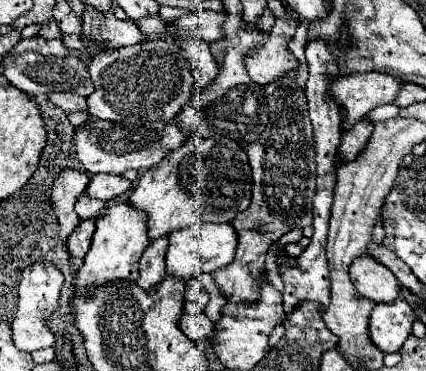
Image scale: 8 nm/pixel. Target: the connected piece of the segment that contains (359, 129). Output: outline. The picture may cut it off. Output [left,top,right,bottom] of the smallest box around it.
[340,121,372,163]

